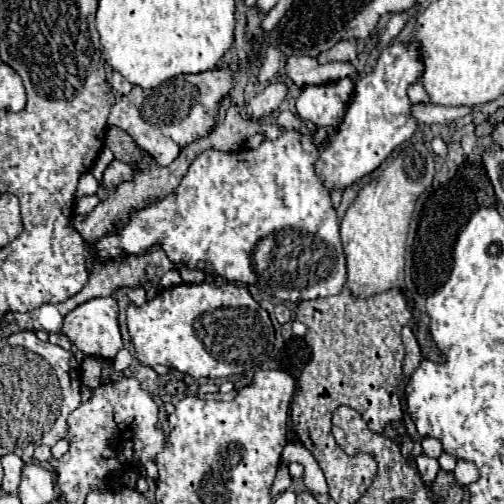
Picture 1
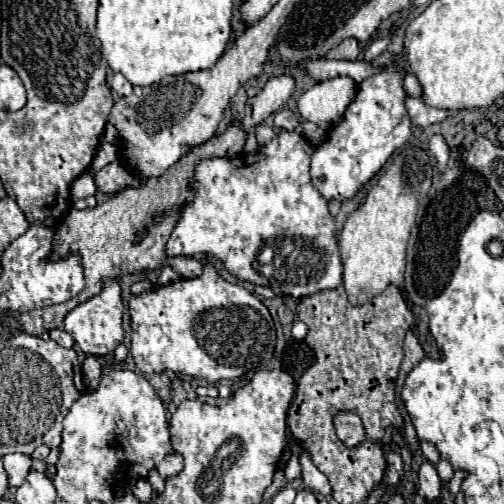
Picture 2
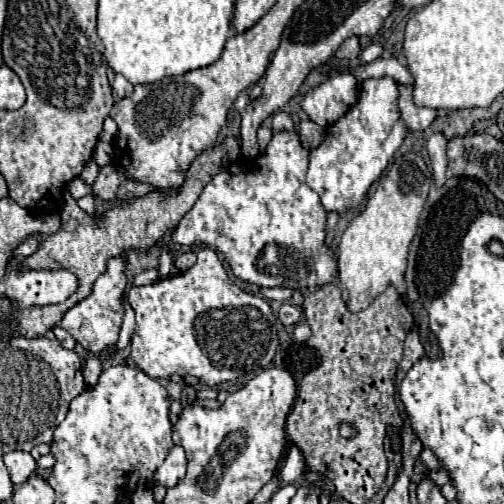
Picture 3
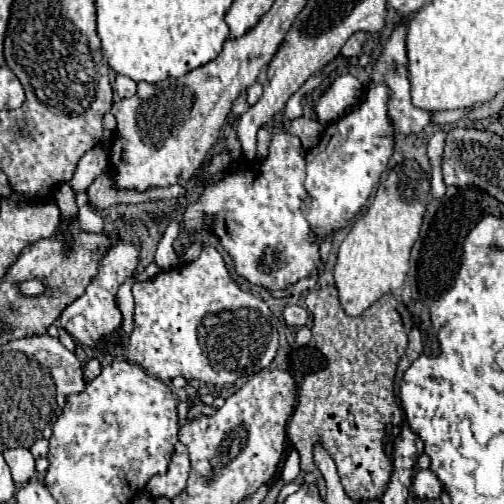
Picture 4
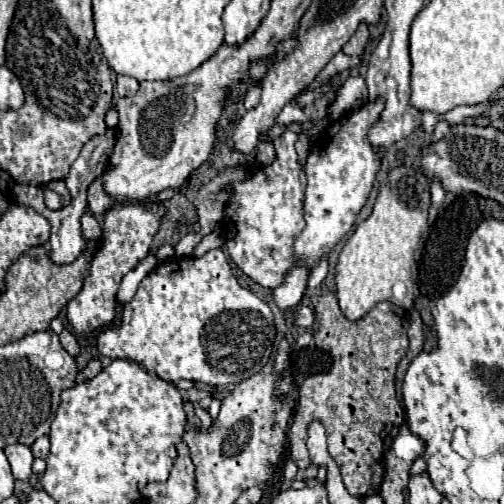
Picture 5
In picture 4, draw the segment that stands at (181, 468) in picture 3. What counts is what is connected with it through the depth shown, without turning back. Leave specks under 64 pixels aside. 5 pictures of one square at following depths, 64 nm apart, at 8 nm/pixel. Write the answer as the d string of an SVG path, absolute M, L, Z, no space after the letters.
M178 442L168 472L164 476L154 476L146 484L144 492L148 492L152 498L166 498L172 502L176 496L180 496L186 490L188 474L190 474L188 450L182 442Z

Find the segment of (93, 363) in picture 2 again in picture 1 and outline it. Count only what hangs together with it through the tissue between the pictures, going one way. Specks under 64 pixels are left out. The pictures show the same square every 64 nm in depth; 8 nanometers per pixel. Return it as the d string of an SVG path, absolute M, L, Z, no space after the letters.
M86 356L82 362L82 384L93 392L101 384L102 362L101 358Z

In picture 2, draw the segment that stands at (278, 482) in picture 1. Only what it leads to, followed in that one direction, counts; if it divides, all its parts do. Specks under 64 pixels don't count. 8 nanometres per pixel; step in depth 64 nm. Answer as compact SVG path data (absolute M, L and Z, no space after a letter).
M278 470L276 472L276 476L274 476L274 480L272 480L272 484L264 490L264 494L262 494L262 498L264 498L264 502L270 502L272 500L272 496L278 492L278 490L282 490L286 486L286 478L284 478L284 472L282 470Z

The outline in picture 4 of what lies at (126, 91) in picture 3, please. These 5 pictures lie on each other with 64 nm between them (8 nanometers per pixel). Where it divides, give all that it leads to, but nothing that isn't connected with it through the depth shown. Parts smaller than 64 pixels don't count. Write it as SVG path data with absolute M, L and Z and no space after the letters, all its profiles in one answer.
M116 76L116 92L120 98L128 98L128 96L134 96L136 94L136 82L128 76Z

